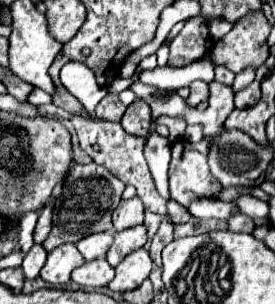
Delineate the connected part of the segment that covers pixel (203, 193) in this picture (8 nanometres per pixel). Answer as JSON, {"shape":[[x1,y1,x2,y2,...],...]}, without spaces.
{"shape":[[177,141,171,147,169,191,171,199,189,207,191,199,211,199,221,191,219,181,211,175,207,165,207,141,189,143]]}

